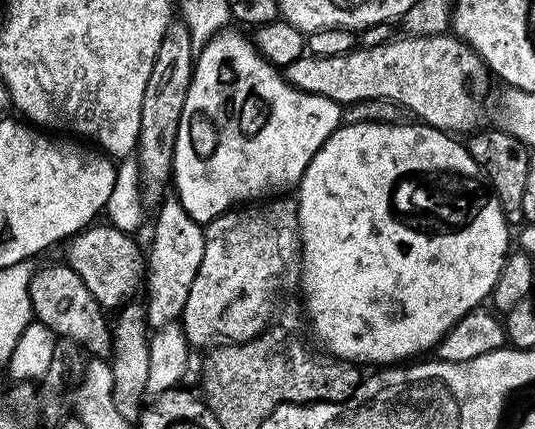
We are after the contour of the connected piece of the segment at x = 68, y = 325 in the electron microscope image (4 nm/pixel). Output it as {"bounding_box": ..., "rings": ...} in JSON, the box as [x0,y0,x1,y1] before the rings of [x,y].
{"bounding_box":[29,262,113,357],"rings":[[[62,262],[49,263],[38,271],[36,268],[29,277],[29,296],[36,322],[50,327],[54,335],[80,343],[97,357],[112,352],[113,332],[110,320],[109,323],[105,320],[106,312],[101,303],[91,297],[91,289],[83,285],[83,277],[79,277],[79,273],[75,273]]]}

